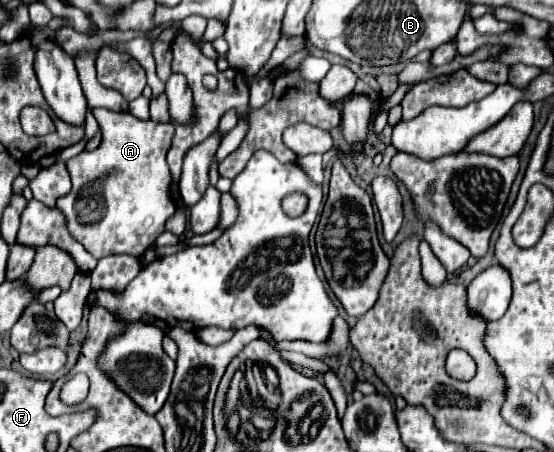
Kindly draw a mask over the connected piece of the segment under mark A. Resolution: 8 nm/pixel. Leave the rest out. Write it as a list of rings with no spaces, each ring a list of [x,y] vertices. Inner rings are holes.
[[[94,109],[94,115],[102,129],[102,143],[96,151],[84,151],[66,163],[72,177],[72,191],[58,199],[56,209],[62,211],[64,219],[68,221],[70,235],[80,241],[96,259],[120,253],[140,257],[164,231],[166,219],[176,213],[170,191],[170,169],[166,165],[166,153],[174,137],[174,125],[156,123],[152,119],[140,121],[132,113],[118,113],[110,109]]]

